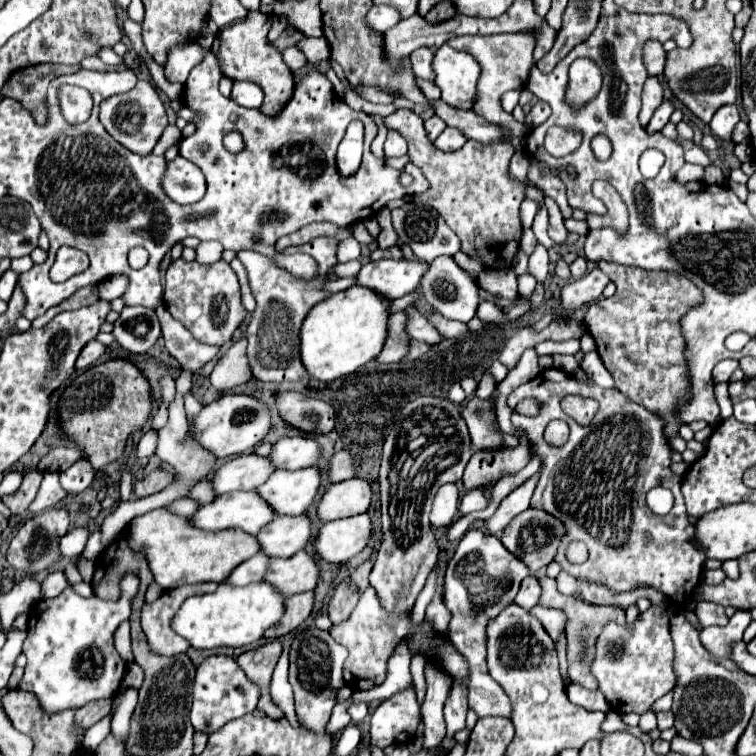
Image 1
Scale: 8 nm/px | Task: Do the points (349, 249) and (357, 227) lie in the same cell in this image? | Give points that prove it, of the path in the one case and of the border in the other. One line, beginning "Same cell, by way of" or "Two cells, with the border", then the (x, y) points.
Two cells, with the border (350, 234), (354, 235), (354, 238), (363, 247)

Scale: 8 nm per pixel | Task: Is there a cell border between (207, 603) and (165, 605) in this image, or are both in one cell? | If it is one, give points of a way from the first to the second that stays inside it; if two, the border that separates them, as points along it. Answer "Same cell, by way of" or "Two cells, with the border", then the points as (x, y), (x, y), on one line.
Two cells, with the border (189, 646), (187, 640), (171, 631), (171, 617), (174, 617), (175, 611), (181, 608), (186, 598), (215, 592), (220, 584)

